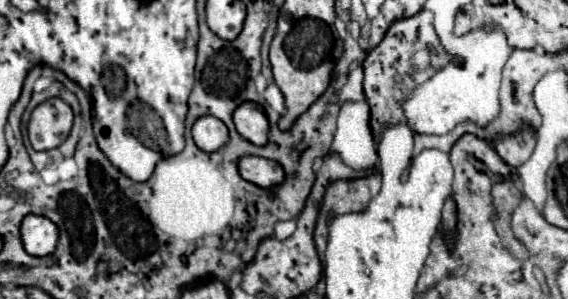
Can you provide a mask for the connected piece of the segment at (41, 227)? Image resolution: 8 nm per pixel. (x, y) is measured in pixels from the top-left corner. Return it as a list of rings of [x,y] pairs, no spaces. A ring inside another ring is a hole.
[[[28,214],[22,220],[20,234],[22,234],[24,250],[32,256],[48,256],[50,252],[54,252],[58,244],[58,226],[46,216]]]

